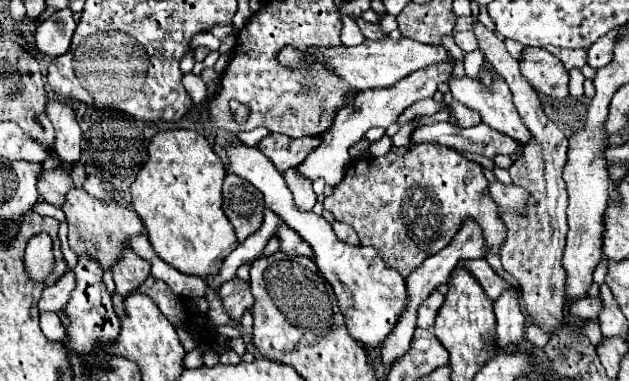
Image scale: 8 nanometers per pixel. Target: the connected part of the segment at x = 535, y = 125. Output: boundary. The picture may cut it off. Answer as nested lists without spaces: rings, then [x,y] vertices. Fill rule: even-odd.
[[[474,16],[472,32],[478,38],[478,48],[484,54],[484,60],[492,64],[496,74],[500,74],[506,84],[510,86],[514,94],[516,110],[526,124],[526,128],[532,132],[530,144],[524,148],[524,156],[514,160],[510,166],[512,182],[526,188],[530,192],[528,210],[526,216],[516,216],[514,212],[502,212],[502,220],[506,222],[508,236],[500,250],[500,260],[504,270],[518,280],[518,286],[522,290],[524,306],[530,314],[532,324],[542,328],[546,334],[558,332],[558,328],[564,322],[564,302],[566,302],[566,270],[562,270],[562,250],[564,250],[564,238],[566,238],[566,206],[568,206],[568,194],[562,180],[562,168],[566,164],[566,150],[568,150],[568,138],[562,134],[562,130],[550,128],[550,120],[546,118],[538,92],[522,78],[518,62],[506,52],[506,46],[502,40],[496,38],[496,34],[480,24],[480,20]]]

